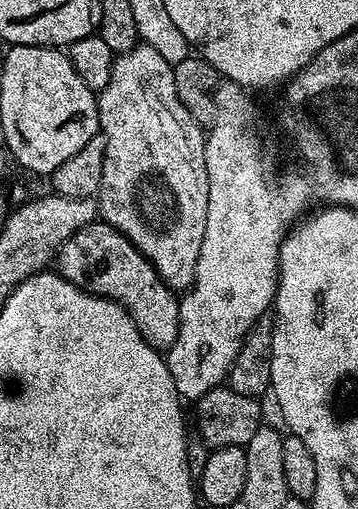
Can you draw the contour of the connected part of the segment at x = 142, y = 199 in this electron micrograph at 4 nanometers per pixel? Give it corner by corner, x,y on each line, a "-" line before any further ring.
140,42
123,55
115,56
111,76
105,89
98,92
97,102
99,104
99,130
105,137
105,169
97,196
102,222
108,223
109,226
125,236
154,265
156,273
163,278
164,283
172,291
182,293
195,281
197,257
201,253
201,241
205,241
205,213
209,213
209,177
205,173
204,128
200,127
197,121
193,121
193,117
189,117
189,109
185,109
185,105
181,105
181,101
177,97
177,85
172,64
167,63
165,57
161,57
161,53
157,53
157,49
153,49
145,42

